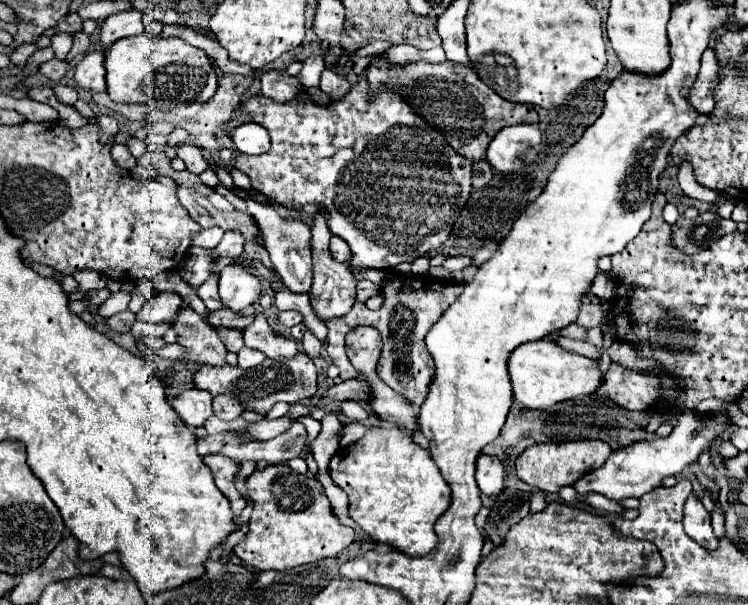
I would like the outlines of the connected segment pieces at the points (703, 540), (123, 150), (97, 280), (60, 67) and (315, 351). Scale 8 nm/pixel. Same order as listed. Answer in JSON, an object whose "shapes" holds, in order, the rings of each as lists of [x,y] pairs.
{"shapes":[[[[693,493],[689,495],[689,499],[685,501],[683,513],[685,513],[683,515],[685,533],[691,535],[699,545],[703,545],[707,549],[715,549],[717,537],[713,535],[713,529],[711,529],[711,515],[697,495],[693,495]]],[[[119,143],[113,145],[113,155],[115,155],[115,161],[117,161],[123,169],[127,167],[127,169],[131,171],[131,169],[137,165],[137,159],[129,153],[129,149],[127,149],[125,145],[119,145]]],[[[77,271],[73,275],[79,283],[81,291],[89,291],[89,289],[103,289],[107,285],[107,277],[99,271]]],[[[51,59],[51,61],[47,61],[47,63],[43,63],[43,65],[39,67],[39,73],[41,73],[41,75],[45,75],[47,79],[51,79],[51,81],[59,83],[59,81],[67,75],[67,71],[69,71],[69,69],[71,69],[69,61]]],[[[309,329],[305,331],[305,337],[303,337],[303,349],[305,349],[305,353],[309,355],[309,357],[317,357],[319,353],[321,353],[321,349],[323,349],[323,341],[319,341]]]]}

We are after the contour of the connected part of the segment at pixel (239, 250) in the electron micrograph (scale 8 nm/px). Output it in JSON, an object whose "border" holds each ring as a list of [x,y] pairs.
{"border":[[[227,231],[221,239],[221,243],[215,247],[215,251],[221,255],[221,257],[231,257],[231,259],[239,259],[243,255],[243,237],[239,237],[239,233],[231,233]]]}

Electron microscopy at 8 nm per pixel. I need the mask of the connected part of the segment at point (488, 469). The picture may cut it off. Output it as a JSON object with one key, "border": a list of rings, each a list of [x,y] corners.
{"border":[[[479,455],[477,457],[477,485],[485,495],[497,495],[503,491],[503,477],[505,467],[493,455]]]}

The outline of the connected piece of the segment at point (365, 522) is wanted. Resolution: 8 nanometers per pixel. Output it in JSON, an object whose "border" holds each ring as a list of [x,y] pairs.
{"border":[[[395,425],[371,427],[355,445],[339,449],[333,455],[329,471],[335,485],[339,485],[349,497],[349,517],[365,533],[369,533],[373,541],[387,543],[413,557],[421,557],[423,553],[429,553],[437,545],[437,535],[433,531],[433,525],[437,517],[443,511],[447,511],[447,505],[451,503],[451,493],[447,493],[447,483],[443,481],[439,467],[431,459],[431,453],[421,445],[417,445],[407,431]]]}

